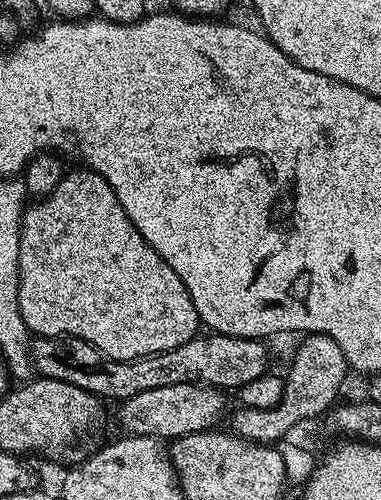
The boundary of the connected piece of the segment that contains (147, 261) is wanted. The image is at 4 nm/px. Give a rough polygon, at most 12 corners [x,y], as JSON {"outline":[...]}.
{"outline":[[97,171],[21,212],[19,313],[141,359],[198,334]]}

